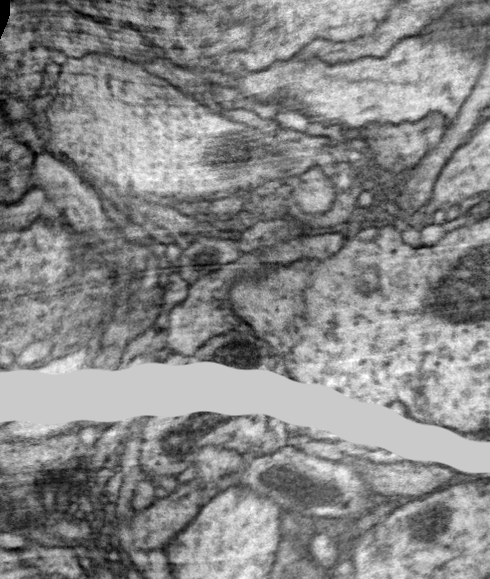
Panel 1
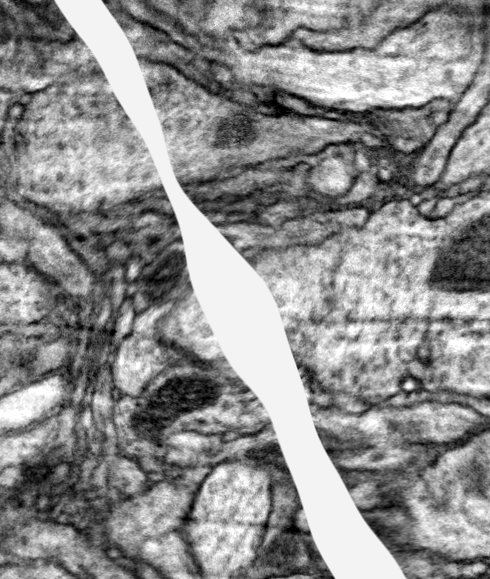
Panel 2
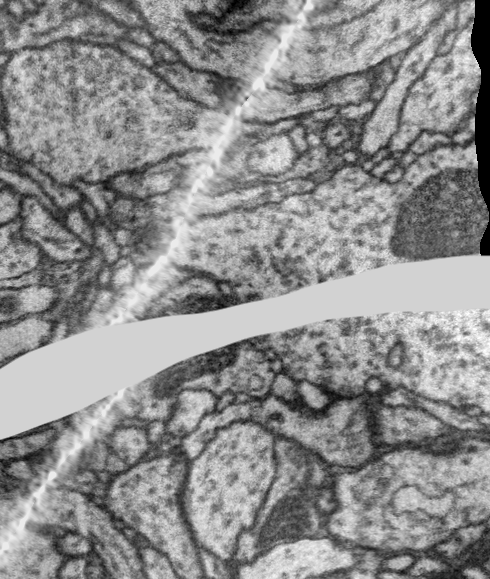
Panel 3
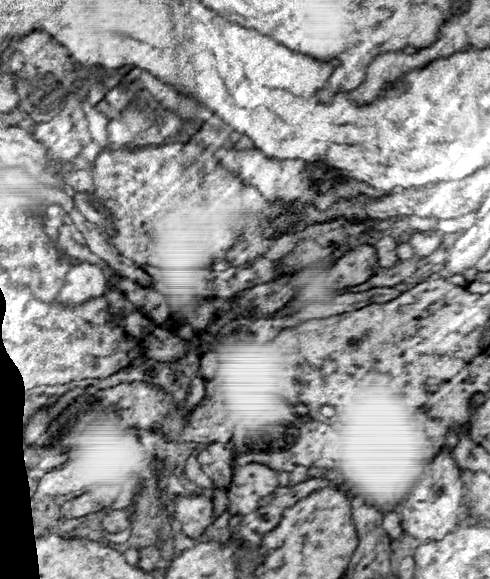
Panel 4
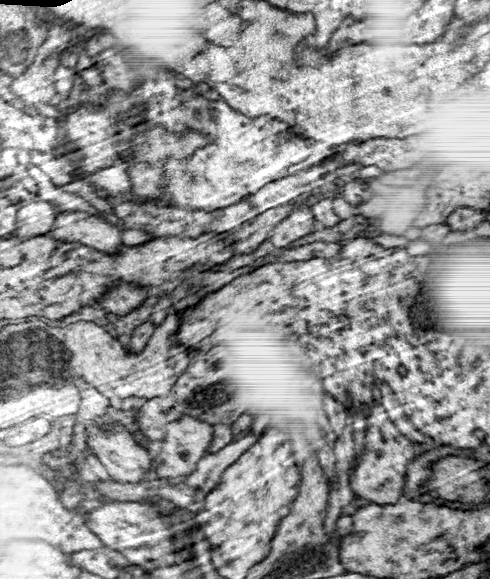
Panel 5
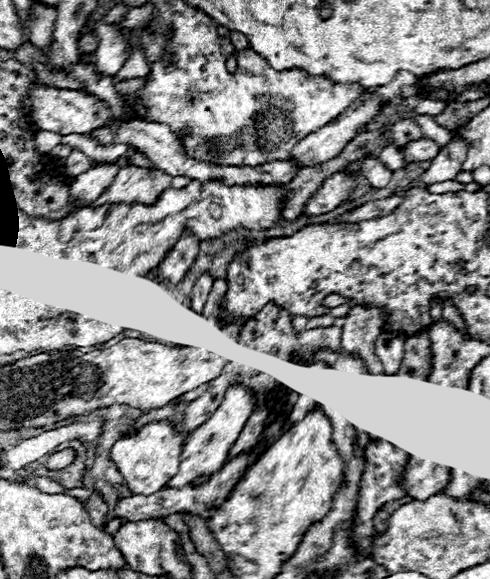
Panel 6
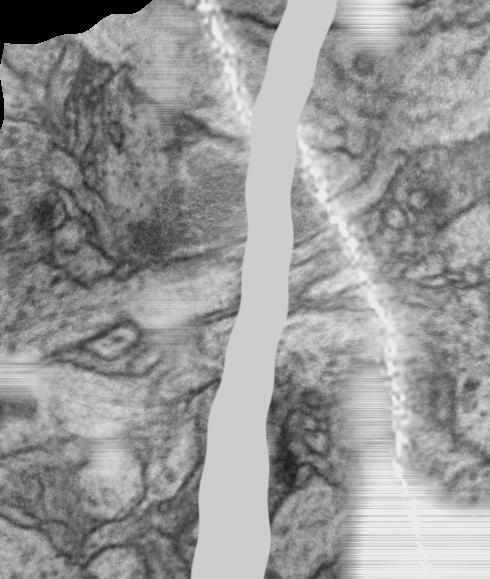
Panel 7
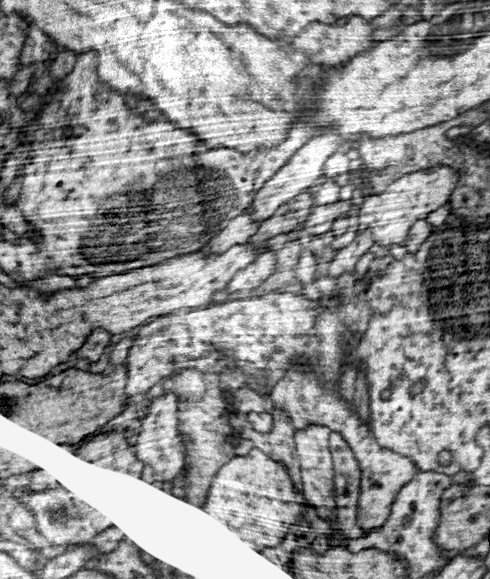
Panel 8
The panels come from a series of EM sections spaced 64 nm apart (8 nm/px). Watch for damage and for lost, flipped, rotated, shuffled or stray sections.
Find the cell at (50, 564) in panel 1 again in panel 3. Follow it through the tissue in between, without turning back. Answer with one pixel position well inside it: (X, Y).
(72, 545)

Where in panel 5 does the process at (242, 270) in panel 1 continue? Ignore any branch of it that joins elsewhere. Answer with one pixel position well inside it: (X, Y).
(28, 353)

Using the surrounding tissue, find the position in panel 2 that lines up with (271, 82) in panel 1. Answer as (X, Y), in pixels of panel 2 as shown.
(264, 65)

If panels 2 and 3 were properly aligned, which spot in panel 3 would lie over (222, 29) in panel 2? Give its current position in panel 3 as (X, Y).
(173, 8)

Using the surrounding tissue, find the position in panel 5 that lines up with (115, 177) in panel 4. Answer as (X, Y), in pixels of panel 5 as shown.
(76, 129)

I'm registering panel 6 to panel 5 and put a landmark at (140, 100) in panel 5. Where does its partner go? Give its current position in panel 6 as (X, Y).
(185, 50)

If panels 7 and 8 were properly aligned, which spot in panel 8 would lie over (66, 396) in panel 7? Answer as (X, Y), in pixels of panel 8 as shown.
(69, 400)

